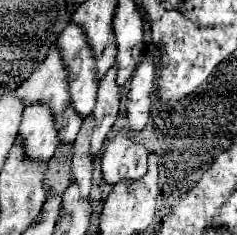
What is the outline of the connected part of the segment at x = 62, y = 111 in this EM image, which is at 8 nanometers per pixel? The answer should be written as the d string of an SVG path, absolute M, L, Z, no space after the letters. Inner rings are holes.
M52 45L46 59L40 61L40 65L34 67L34 71L30 73L30 77L18 87L18 95L28 103L36 103L36 101L42 101L42 103L48 103L56 115L56 125L60 127L60 139L62 141L74 141L78 131L80 131L80 125L82 125L82 119L78 115L78 111L74 109L72 105L72 99L70 99L70 85L68 85L68 69L62 61L62 55L60 55L60 49L58 45Z

